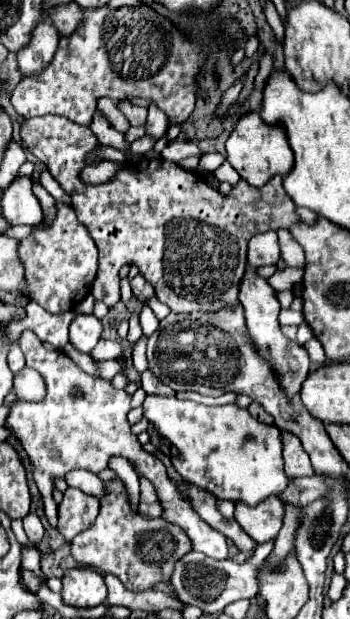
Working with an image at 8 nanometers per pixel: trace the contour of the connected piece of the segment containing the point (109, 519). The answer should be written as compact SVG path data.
M116 476L104 482L104 498L100 498L100 514L96 522L78 534L70 546L72 556L80 566L96 568L98 572L110 572L120 578L120 582L132 592L152 590L160 582L170 584L172 570L176 562L192 550L190 538L176 524L164 518L146 518L130 508L130 498L124 482Z

